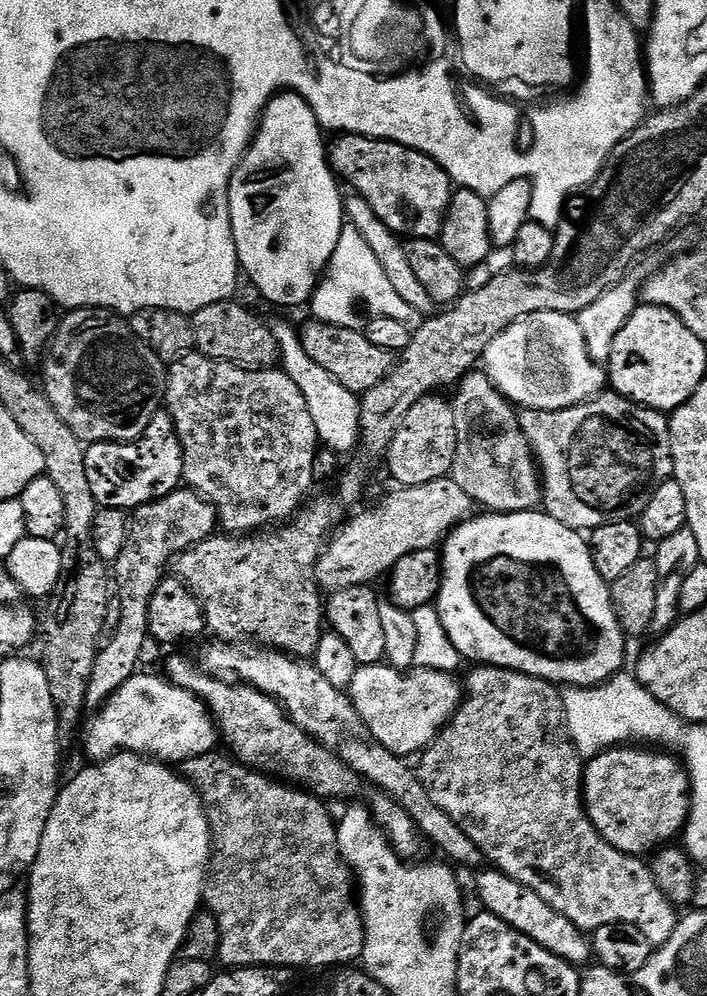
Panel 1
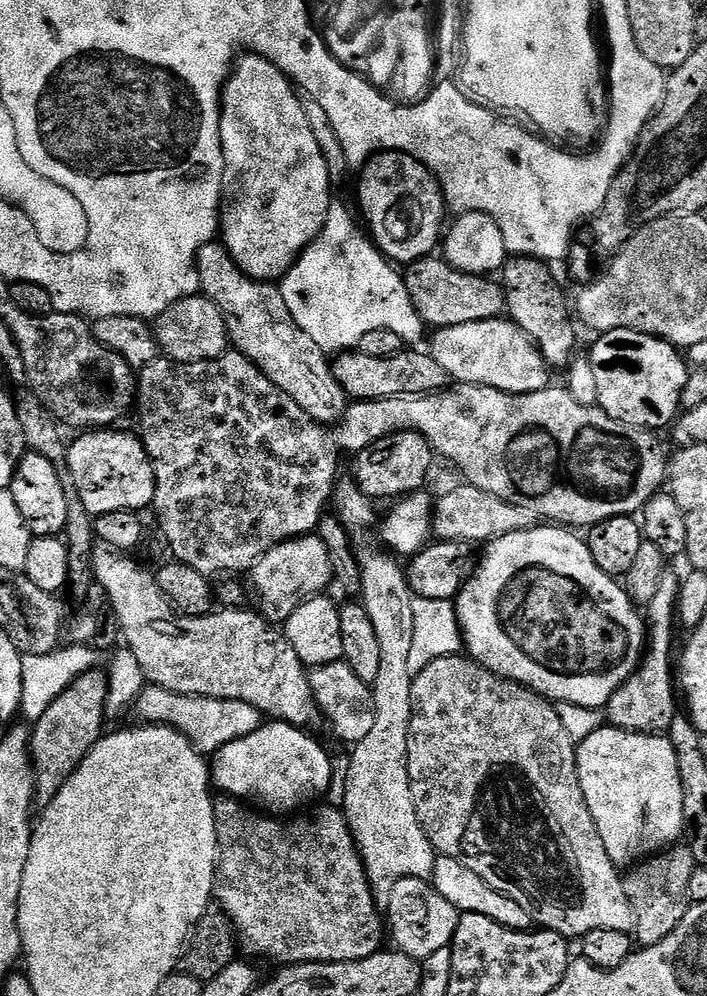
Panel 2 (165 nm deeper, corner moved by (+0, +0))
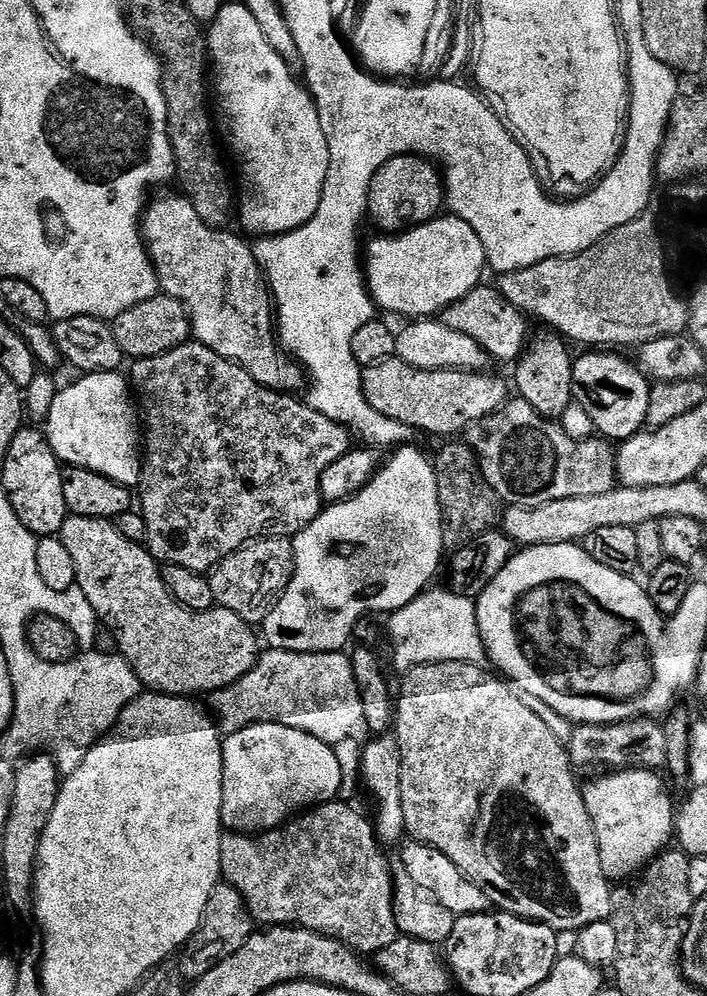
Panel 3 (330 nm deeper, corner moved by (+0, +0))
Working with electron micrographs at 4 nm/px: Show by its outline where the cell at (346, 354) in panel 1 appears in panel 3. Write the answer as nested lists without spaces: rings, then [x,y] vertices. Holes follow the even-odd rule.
[[[393,358],[386,362],[378,362],[374,366],[363,369],[358,376],[358,388],[366,398],[366,402],[378,414],[390,418],[399,424],[405,424],[415,428],[417,433],[429,432],[432,436],[444,436],[440,438],[452,438],[455,432],[463,433],[482,418],[494,414],[510,399],[510,384],[499,380],[496,376],[488,376],[484,372],[459,372],[458,370],[430,370],[418,372],[414,366],[402,362],[399,358]]]

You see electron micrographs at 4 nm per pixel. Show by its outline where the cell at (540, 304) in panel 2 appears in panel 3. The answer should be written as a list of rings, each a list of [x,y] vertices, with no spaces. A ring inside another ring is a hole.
[[[540,330],[544,332],[535,333],[534,339],[525,347],[524,355],[515,361],[516,368],[516,384],[514,380],[514,388],[518,391],[519,399],[525,400],[527,404],[532,406],[536,413],[546,417],[548,420],[559,421],[561,416],[566,414],[566,410],[574,403],[572,398],[572,365],[574,363],[573,353],[568,353],[569,345],[563,336],[552,330]]]

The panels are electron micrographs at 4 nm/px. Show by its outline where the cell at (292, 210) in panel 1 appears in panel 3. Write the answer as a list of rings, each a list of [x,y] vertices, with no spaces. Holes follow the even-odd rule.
[[[242,2],[223,5],[209,25],[206,39],[214,108],[220,111],[218,128],[240,167],[238,220],[240,216],[249,237],[282,237],[310,222],[322,202],[330,146],[326,146],[316,104],[307,87],[271,49],[254,14]]]

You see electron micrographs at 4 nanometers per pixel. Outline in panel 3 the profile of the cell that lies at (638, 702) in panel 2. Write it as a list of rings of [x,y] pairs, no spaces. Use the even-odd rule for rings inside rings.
[[[652,718],[623,720],[617,724],[577,724],[572,729],[572,737],[566,742],[566,747],[568,757],[576,766],[580,766],[580,764],[609,764],[607,767],[612,770],[625,768],[656,770],[666,764],[666,739],[663,727]]]

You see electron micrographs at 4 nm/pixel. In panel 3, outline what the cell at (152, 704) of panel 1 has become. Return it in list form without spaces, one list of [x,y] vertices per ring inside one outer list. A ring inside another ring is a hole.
[[[277,648],[265,651],[245,676],[238,678],[238,682],[234,682],[225,688],[219,688],[218,691],[211,693],[210,700],[212,700],[212,708],[210,704],[211,715],[214,717],[219,731],[224,734],[246,730],[246,726],[254,726],[255,724],[281,724],[282,726],[290,726],[294,730],[302,730],[306,734],[310,734],[327,744],[336,745],[338,742],[342,742],[343,739],[355,737],[359,733],[358,730],[361,731],[364,728],[364,711],[362,710],[362,698],[358,694],[358,682],[354,682],[352,661],[343,651],[287,652],[286,650],[278,650]]]

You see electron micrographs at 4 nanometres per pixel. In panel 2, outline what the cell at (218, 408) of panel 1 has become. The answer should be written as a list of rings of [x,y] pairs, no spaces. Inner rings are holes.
[[[229,350],[220,356],[216,360],[203,360],[197,364],[178,364],[175,360],[170,360],[167,358],[158,358],[152,364],[147,364],[144,368],[139,369],[138,372],[138,387],[136,390],[136,402],[134,405],[135,411],[140,411],[140,428],[138,427],[138,435],[141,440],[144,441],[144,449],[149,458],[152,459],[152,465],[156,471],[156,489],[154,490],[154,498],[151,502],[151,507],[156,508],[156,516],[160,519],[160,528],[164,531],[164,536],[168,539],[168,544],[172,547],[172,552],[179,563],[185,564],[186,566],[194,566],[194,570],[198,570],[198,574],[207,576],[209,578],[219,578],[227,577],[229,574],[236,574],[232,572],[244,572],[247,573],[251,568],[257,564],[258,561],[267,554],[271,548],[278,546],[282,542],[287,540],[295,540],[297,536],[307,536],[309,534],[315,533],[319,526],[320,520],[325,516],[326,509],[329,507],[330,501],[334,496],[334,489],[338,484],[338,475],[336,476],[336,467],[340,464],[340,448],[344,452],[351,452],[351,454],[357,454],[363,451],[364,448],[368,448],[372,443],[378,442],[379,439],[386,438],[388,435],[393,435],[396,432],[416,432],[420,436],[424,436],[426,442],[429,443],[429,446],[432,447],[432,451],[435,453],[440,460],[449,460],[450,463],[456,464],[458,471],[464,475],[463,479],[467,483],[473,484],[478,490],[486,490],[490,494],[494,494],[498,498],[502,498],[506,502],[510,502],[514,506],[522,506],[526,510],[533,512],[538,518],[546,519],[548,522],[555,522],[560,526],[571,526],[576,530],[587,530],[592,527],[592,525],[602,522],[603,520],[609,520],[615,516],[630,516],[636,513],[639,513],[644,507],[647,506],[648,500],[651,496],[655,496],[657,492],[661,491],[665,487],[666,477],[670,472],[670,460],[666,455],[664,457],[664,448],[660,445],[659,435],[653,434],[647,428],[635,428],[634,426],[626,426],[622,422],[618,422],[614,418],[610,418],[610,414],[606,414],[599,406],[582,406],[582,402],[574,402],[574,394],[570,394],[567,390],[567,387],[560,386],[560,388],[555,388],[555,386],[549,386],[538,390],[537,392],[503,392],[497,388],[487,388],[481,384],[461,384],[457,383],[455,386],[449,387],[447,390],[441,390],[438,392],[431,392],[430,394],[398,394],[397,396],[391,396],[390,398],[378,398],[377,400],[361,400],[359,402],[349,403],[348,408],[344,411],[344,419],[339,421],[338,426],[333,427],[331,430],[326,430],[325,425],[317,424],[315,420],[310,418],[310,414],[306,414],[306,410],[302,410],[302,406],[298,406],[298,402],[294,402],[294,398],[290,398],[284,393],[281,388],[274,386],[274,382],[270,382],[266,378],[266,374],[261,370],[257,364],[250,363],[241,352],[235,350]],[[580,428],[584,428],[584,488],[576,488],[576,484],[568,484],[568,456],[572,456],[572,440],[576,440],[576,432],[580,432]]]

